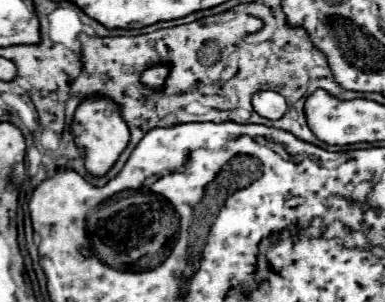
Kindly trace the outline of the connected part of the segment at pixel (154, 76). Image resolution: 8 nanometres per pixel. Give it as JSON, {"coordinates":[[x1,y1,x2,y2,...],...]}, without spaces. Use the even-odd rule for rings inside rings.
{"coordinates":[[163,62,153,64,153,66,145,68,143,82,145,82,145,86,149,86,153,90,161,90,161,88,165,88,165,80,167,80,169,72,171,72,169,64,163,64]]}

